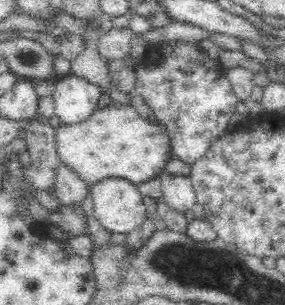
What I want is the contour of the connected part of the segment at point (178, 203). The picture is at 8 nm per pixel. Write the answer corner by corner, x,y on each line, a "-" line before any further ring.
161,174
162,199
164,203
179,213
192,214
196,204
196,194
190,177

